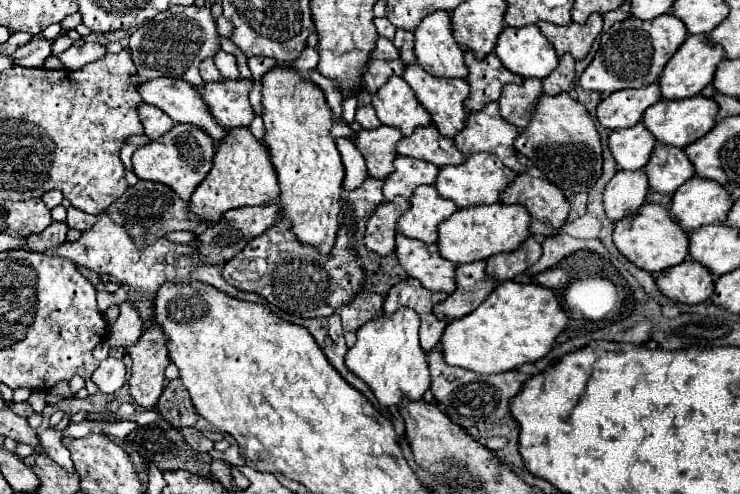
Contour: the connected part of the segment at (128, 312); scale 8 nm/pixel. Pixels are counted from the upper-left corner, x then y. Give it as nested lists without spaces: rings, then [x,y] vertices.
[[[128,304],[128,308],[120,308],[118,320],[110,328],[110,336],[106,338],[110,348],[126,348],[128,344],[134,344],[142,334],[142,320],[138,312]]]

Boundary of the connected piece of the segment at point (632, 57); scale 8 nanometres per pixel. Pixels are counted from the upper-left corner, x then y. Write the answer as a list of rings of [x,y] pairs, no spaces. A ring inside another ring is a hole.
[[[662,14],[648,22],[642,22],[638,18],[628,18],[624,22],[618,22],[608,32],[602,34],[600,48],[594,60],[580,76],[580,86],[584,90],[602,92],[604,96],[624,88],[648,86],[660,78],[666,62],[686,40],[686,34],[688,34],[686,24],[674,14]]]

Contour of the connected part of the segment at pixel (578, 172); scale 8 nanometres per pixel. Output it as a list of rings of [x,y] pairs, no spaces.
[[[542,94],[536,108],[532,110],[532,118],[526,130],[516,138],[516,150],[536,162],[542,174],[562,188],[566,196],[588,192],[590,184],[594,184],[602,174],[602,144],[600,134],[590,118],[588,110],[570,98],[568,94],[546,96]]]

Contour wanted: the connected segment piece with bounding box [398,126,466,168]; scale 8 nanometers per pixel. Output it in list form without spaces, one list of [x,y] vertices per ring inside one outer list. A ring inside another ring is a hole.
[[[436,126],[416,128],[412,136],[402,138],[398,154],[432,162],[440,168],[448,164],[462,164],[466,160],[466,154],[460,156],[460,150],[454,146],[454,140],[440,136]]]

